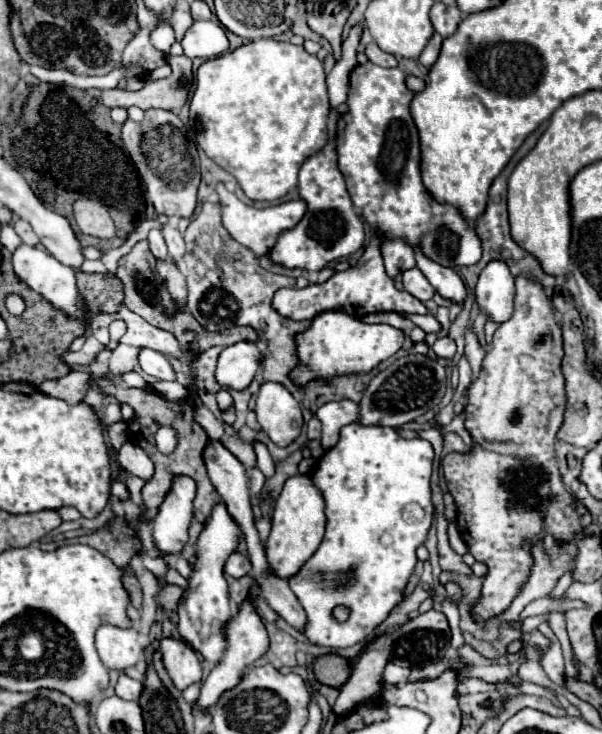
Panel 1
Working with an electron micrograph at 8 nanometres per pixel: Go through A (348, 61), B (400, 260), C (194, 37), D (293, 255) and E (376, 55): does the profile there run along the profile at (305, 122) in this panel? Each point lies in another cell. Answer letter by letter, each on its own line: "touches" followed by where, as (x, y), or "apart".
A: touches (327, 91)
B: apart
C: touches (218, 55)
D: touches (306, 159)
E: apart

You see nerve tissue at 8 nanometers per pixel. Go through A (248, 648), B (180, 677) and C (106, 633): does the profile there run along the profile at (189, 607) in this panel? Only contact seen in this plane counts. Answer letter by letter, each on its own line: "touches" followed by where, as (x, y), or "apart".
A: touches (226, 646)
B: touches (192, 648)
C: apart

